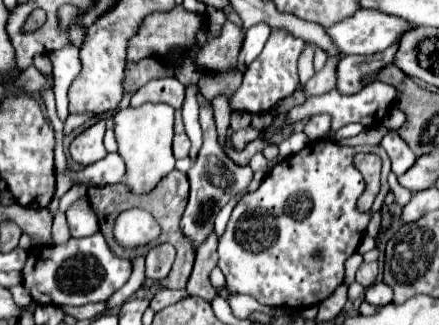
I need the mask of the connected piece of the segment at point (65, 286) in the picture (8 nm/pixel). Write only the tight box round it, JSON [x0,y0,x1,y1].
[21,232,131,306]

